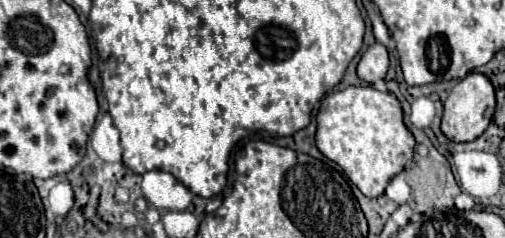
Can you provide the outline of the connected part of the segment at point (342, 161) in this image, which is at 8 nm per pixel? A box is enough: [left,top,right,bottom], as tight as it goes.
[316,85,416,197]

